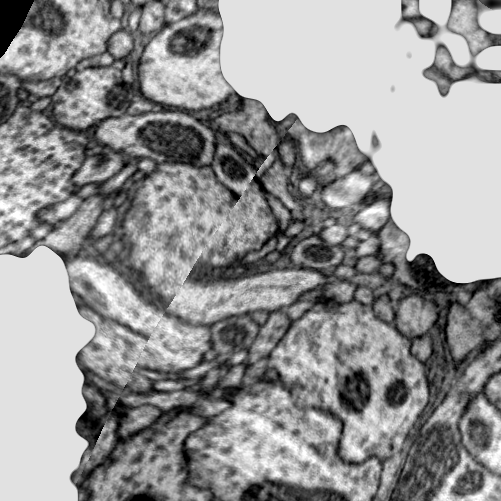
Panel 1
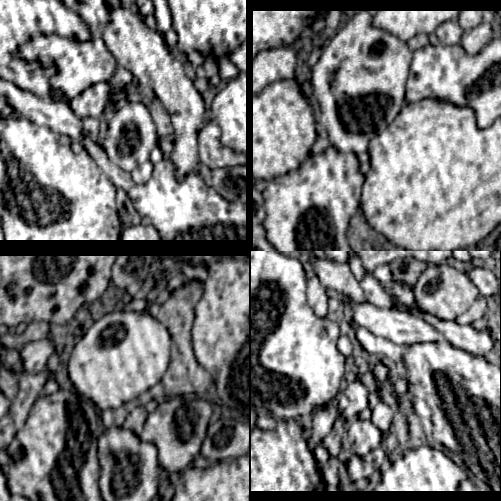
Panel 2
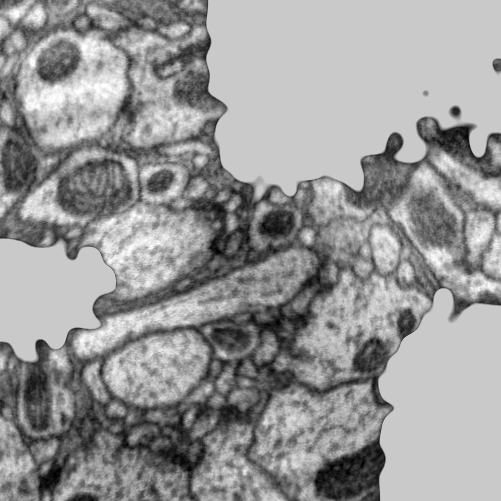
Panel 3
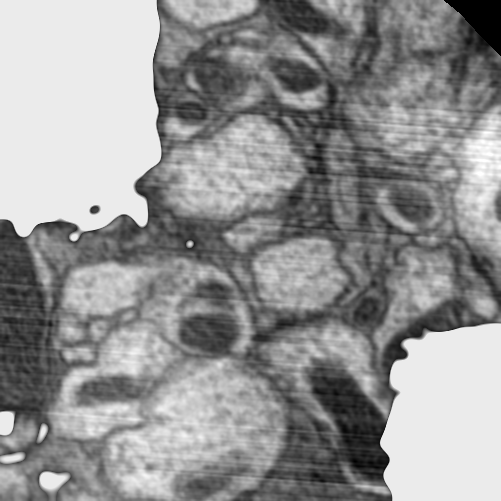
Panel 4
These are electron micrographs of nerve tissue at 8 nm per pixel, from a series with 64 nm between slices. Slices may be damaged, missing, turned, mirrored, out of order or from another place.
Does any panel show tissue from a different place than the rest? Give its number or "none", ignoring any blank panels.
none

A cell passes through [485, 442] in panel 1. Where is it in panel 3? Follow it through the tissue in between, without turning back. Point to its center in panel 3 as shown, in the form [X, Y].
[430, 217]

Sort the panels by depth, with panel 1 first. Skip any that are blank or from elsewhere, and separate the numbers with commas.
1, 3, 4, 2

